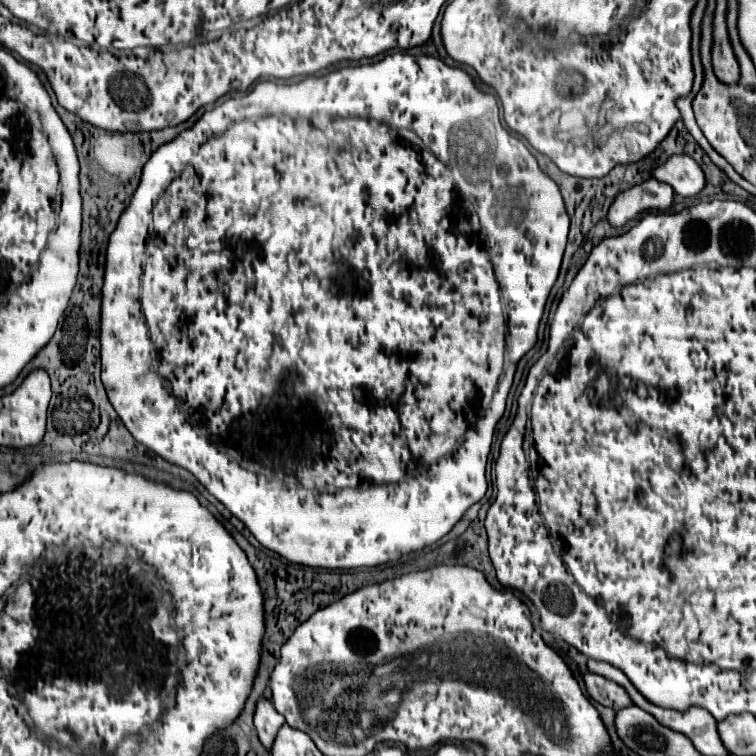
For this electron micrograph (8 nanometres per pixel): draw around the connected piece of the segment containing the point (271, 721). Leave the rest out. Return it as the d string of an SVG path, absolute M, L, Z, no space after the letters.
M262 697L254 709L254 727L256 727L258 737L266 749L272 747L272 741L274 741L282 723L284 723L284 717L274 709L272 701Z

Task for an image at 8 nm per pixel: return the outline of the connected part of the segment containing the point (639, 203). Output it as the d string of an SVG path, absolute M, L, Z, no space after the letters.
M648 179L642 185L622 191L614 199L614 203L606 215L606 221L612 227L624 227L626 223L636 219L644 211L668 209L672 205L672 201L674 201L674 191L670 185L660 183L656 179Z

